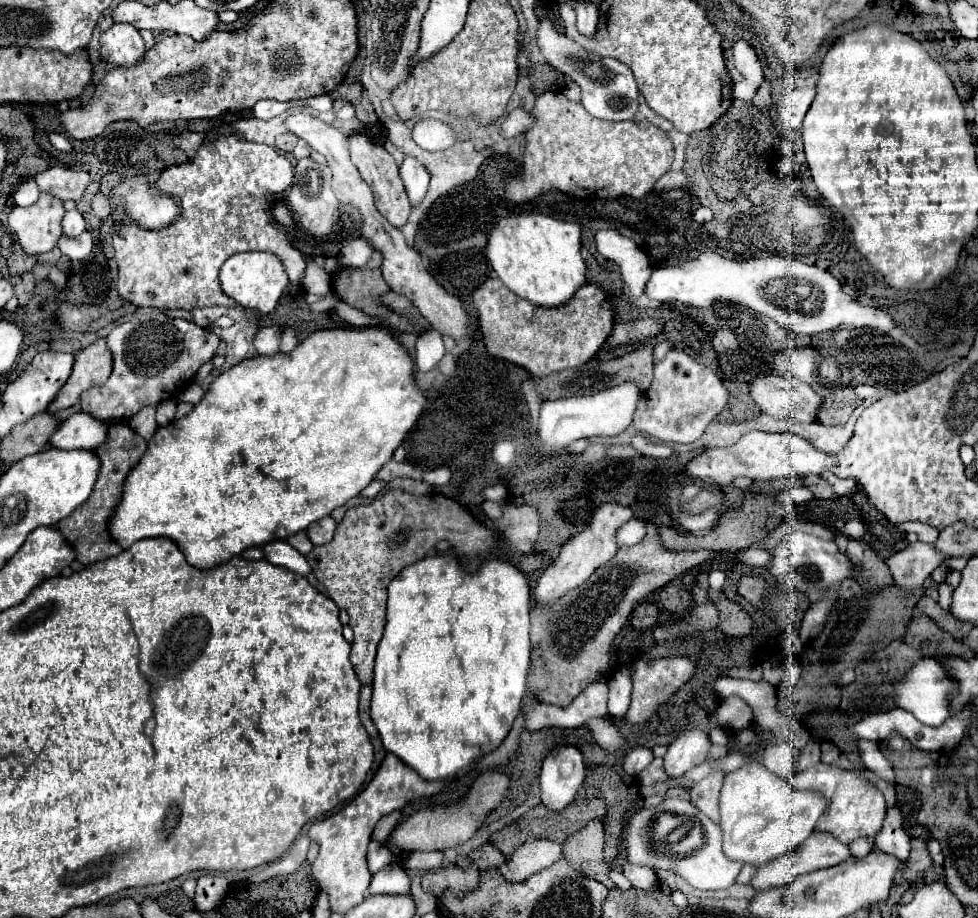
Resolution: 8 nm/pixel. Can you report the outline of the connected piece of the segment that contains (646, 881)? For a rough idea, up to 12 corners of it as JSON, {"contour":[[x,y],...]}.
{"contour":[[624,863],[622,873],[634,889],[650,889],[656,873],[648,867]]}

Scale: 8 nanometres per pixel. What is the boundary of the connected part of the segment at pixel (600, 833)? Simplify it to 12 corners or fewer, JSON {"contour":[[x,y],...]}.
{"contour":[[594,819],[562,843],[582,875],[614,887],[604,861],[604,827]]}

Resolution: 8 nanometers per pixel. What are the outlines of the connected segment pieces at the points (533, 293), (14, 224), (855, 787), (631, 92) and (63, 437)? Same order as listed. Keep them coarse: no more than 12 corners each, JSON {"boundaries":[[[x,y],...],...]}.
{"boundaries":[[[520,213],[488,235],[508,289],[540,307],[586,283],[570,221]],[[42,193],[14,207],[8,225],[28,255],[56,247],[62,201]],[[818,763],[790,785],[828,807],[814,831],[876,837],[886,803],[856,771]],[[538,19],[546,61],[582,89],[584,109],[606,121],[634,119],[630,67],[598,57]],[[76,413],[58,425],[50,445],[94,449],[106,441],[106,421]]]}

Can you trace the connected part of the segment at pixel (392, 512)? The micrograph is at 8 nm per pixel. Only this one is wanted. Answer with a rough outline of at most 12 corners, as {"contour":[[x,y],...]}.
{"contour":[[390,489],[348,509],[306,555],[350,615],[372,679],[388,583],[448,539],[490,557],[488,527],[450,497]]}

